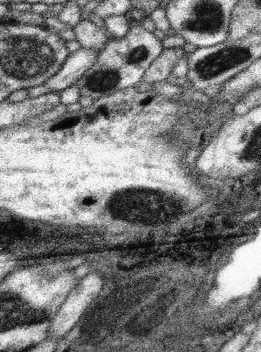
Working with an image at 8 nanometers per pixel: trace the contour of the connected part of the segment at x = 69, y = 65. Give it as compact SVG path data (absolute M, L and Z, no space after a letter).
M83 46L76 51L69 52L59 71L48 77L43 84L51 92L61 91L65 87L73 86L81 75L90 70L90 67L97 59L97 54L98 51L96 49Z

